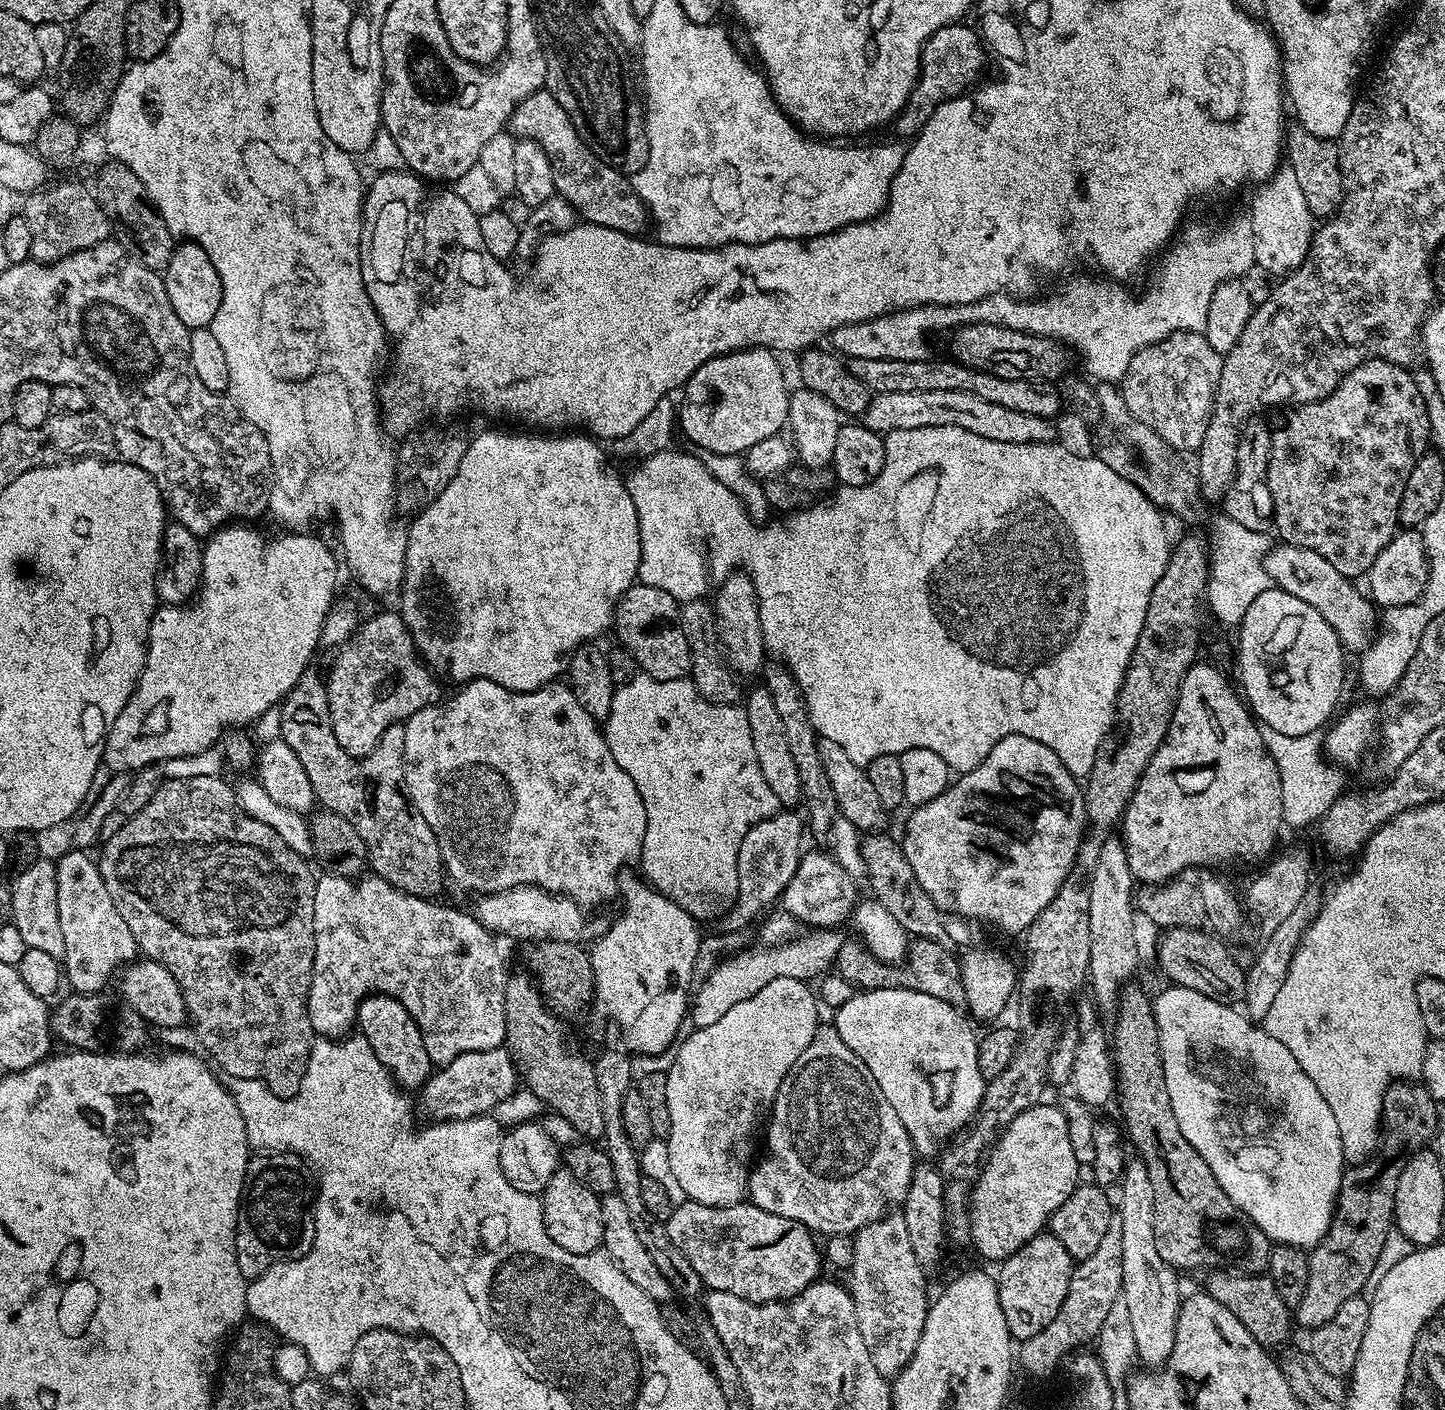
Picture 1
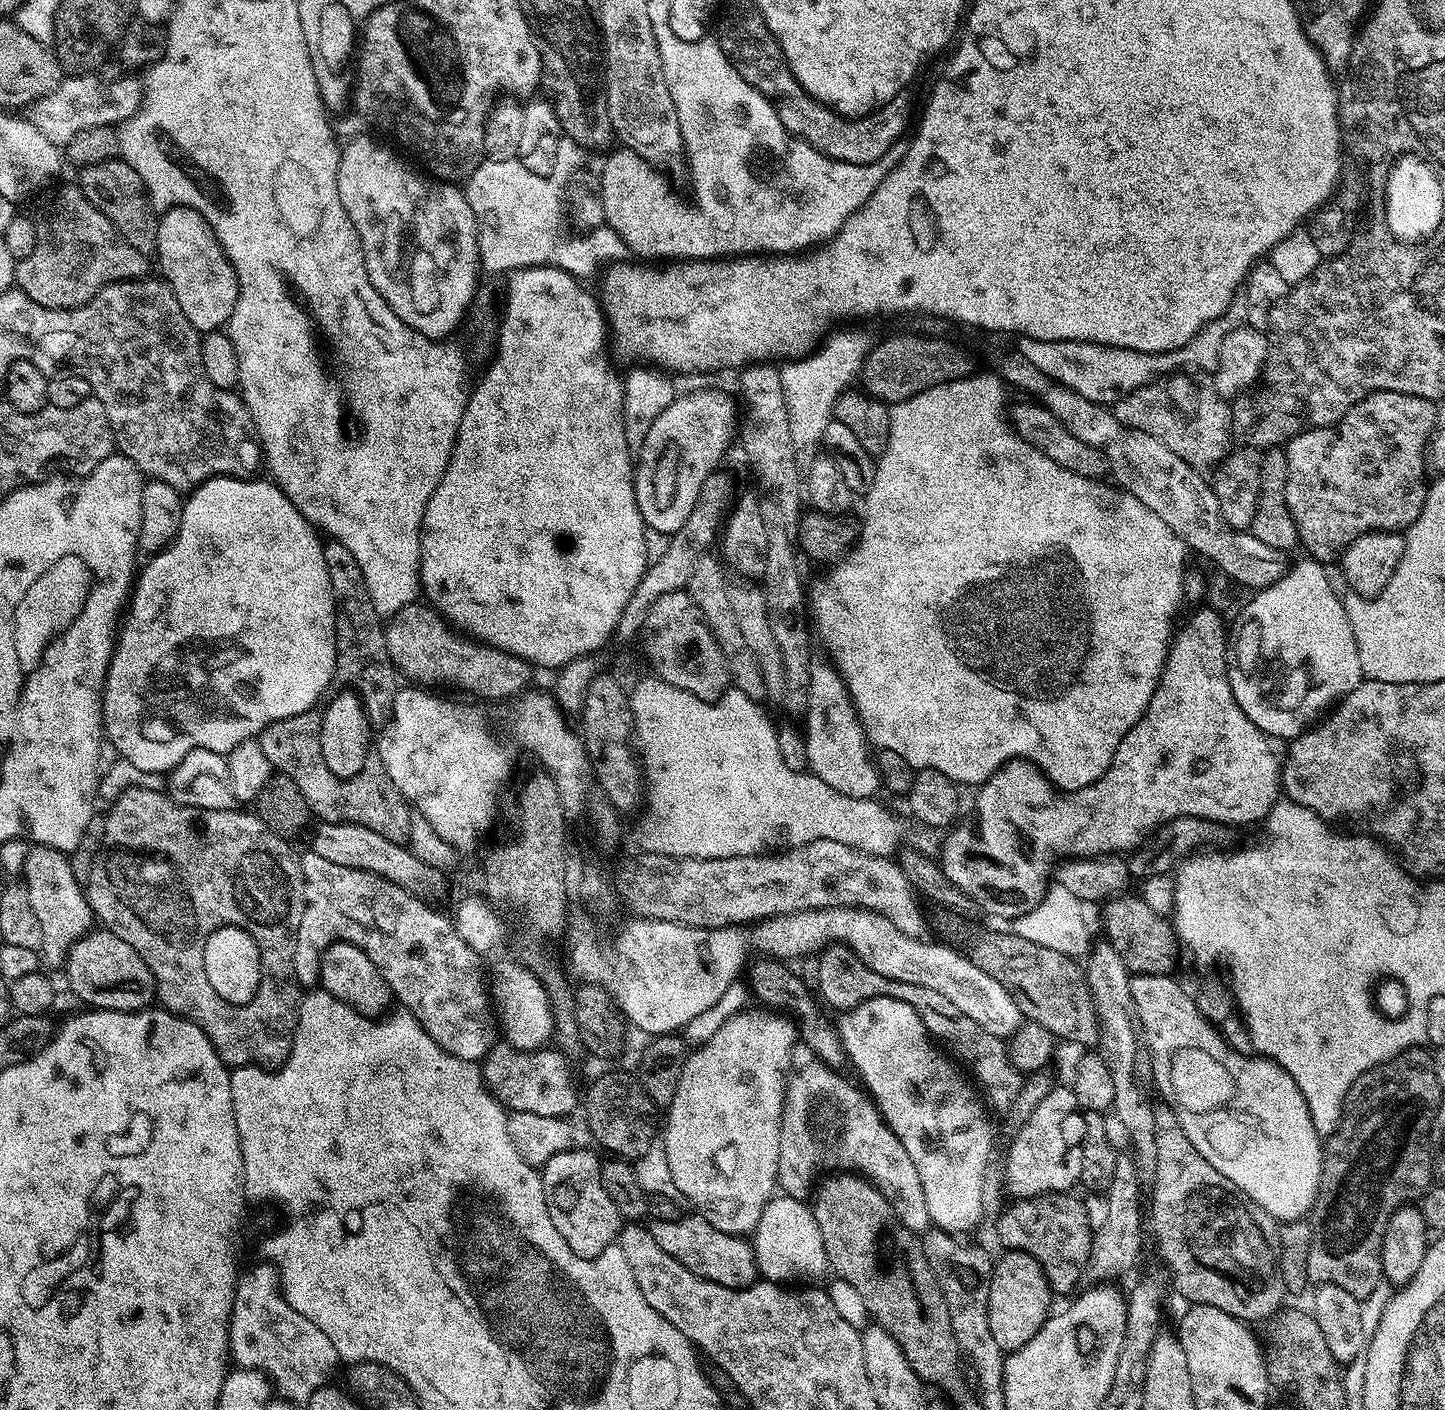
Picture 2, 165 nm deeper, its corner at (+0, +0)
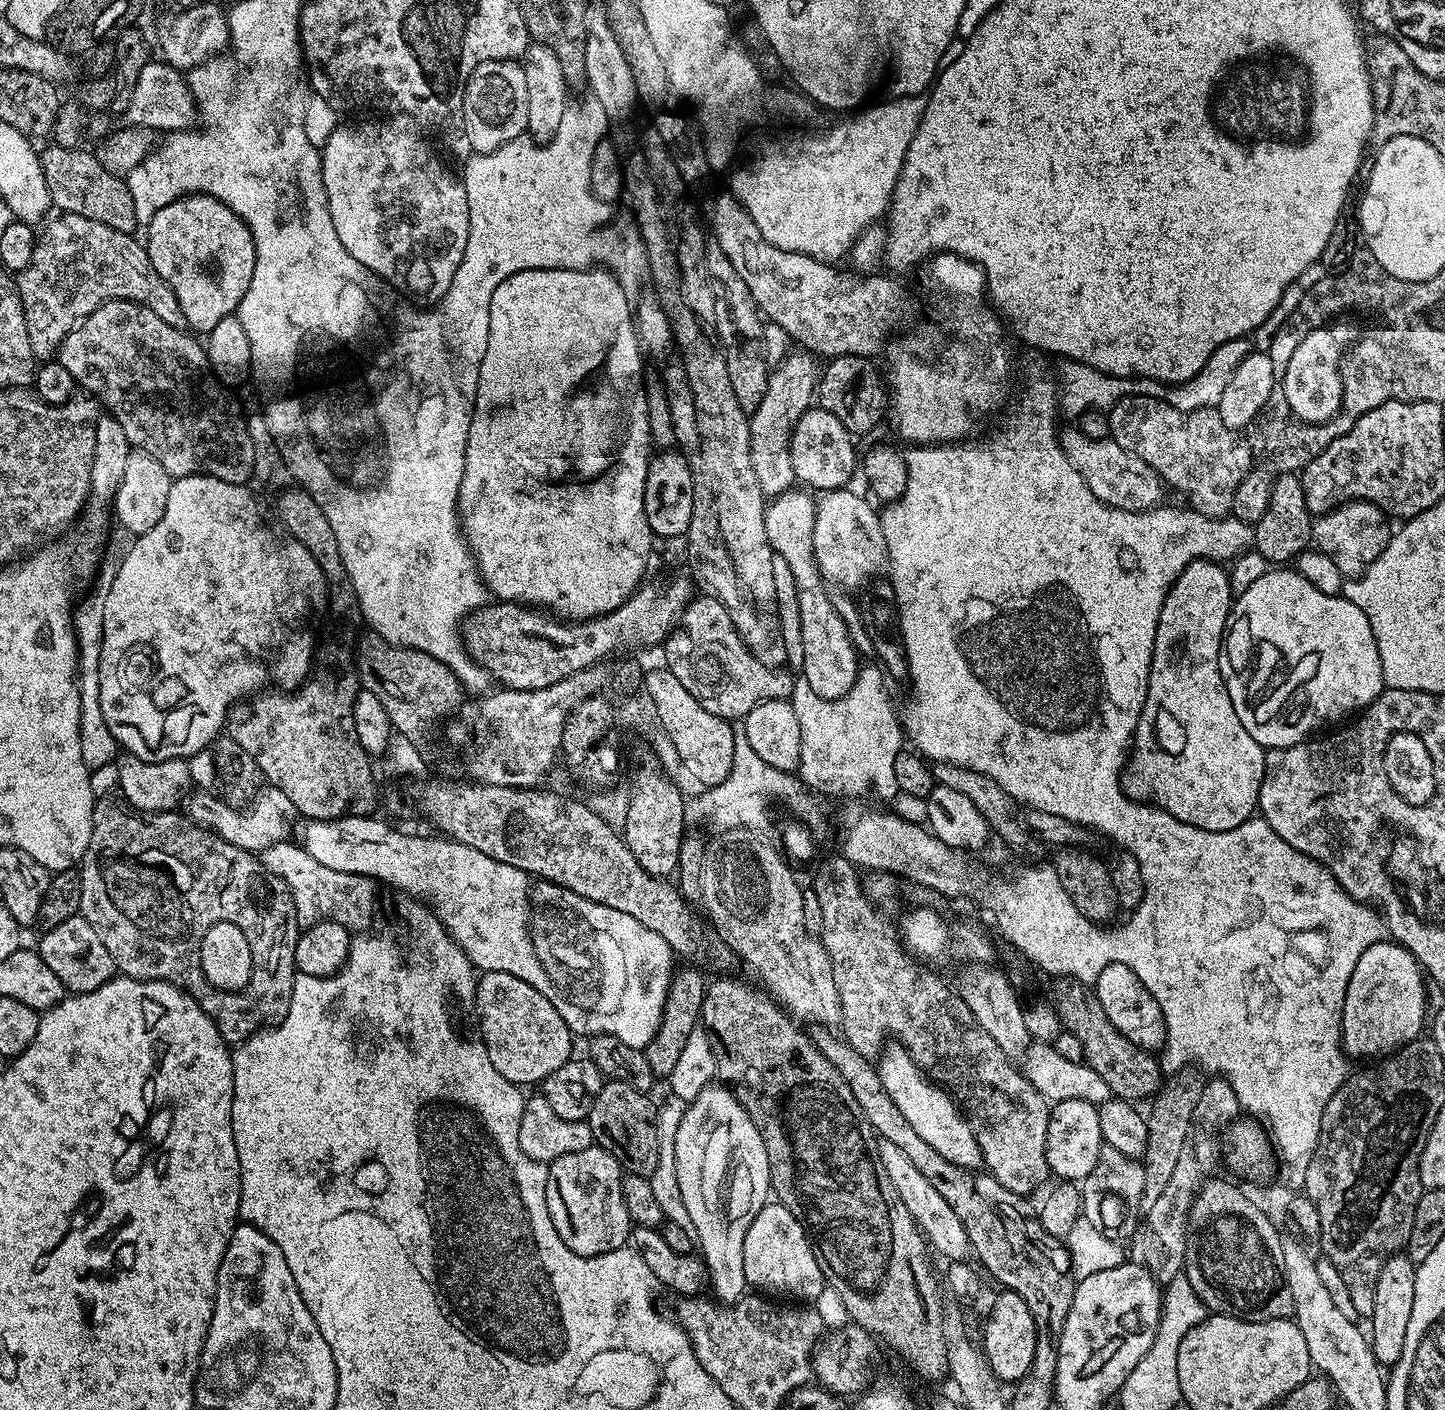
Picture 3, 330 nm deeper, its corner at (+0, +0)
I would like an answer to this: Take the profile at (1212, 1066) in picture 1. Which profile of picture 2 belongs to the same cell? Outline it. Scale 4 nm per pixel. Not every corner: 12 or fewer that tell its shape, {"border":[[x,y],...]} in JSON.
{"border":[[1171,975],[1132,976],[1152,1083],[1277,1222],[1324,1161],[1285,1068],[1236,1052]]}

